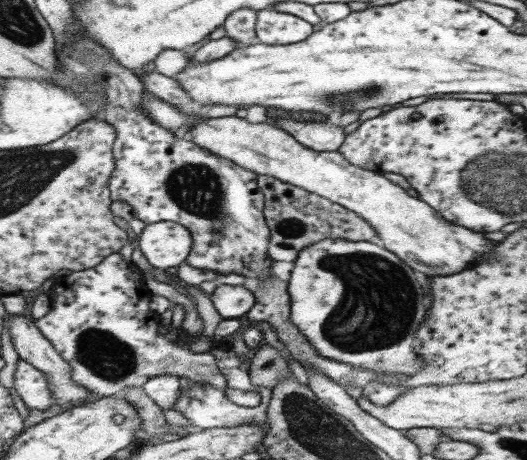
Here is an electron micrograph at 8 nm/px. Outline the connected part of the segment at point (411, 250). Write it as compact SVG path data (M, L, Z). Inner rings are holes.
M144 93L141 95L139 106L141 111L145 113L156 125L174 132L180 129L182 125L191 125L186 138L190 139L194 145L206 148L210 153L227 159L235 163L238 167L246 169L258 175L269 175L274 179L278 179L282 183L288 183L294 187L299 187L304 191L314 193L354 212L361 217L368 226L375 231L378 239L382 242L382 248L396 255L410 269L414 271L422 271L424 275L439 276L450 275L451 273L462 271L466 267L470 267L472 263L476 263L480 257L484 257L494 243L484 239L482 233L474 233L474 231L466 231L464 227L454 225L442 219L438 213L434 211L427 203L421 199L414 198L406 194L405 189L399 185L390 183L381 173L368 171L361 167L356 167L348 163L338 150L334 151L314 151L304 147L298 143L289 133L282 128L276 128L268 122L250 123L244 118L237 116L221 116L218 118L200 119L199 115L188 115L181 112L177 107L166 103L163 99L154 97L153 94Z

